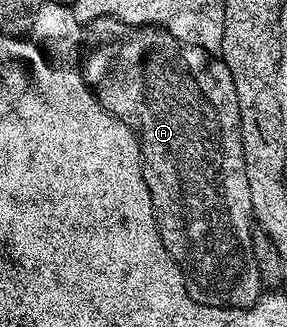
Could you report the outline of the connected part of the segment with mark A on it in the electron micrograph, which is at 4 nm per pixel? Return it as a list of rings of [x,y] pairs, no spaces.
[[[98,17],[86,22],[81,33],[81,68],[83,77],[96,99],[105,111],[112,113],[125,127],[135,132],[139,141],[139,156],[143,167],[145,187],[149,187],[149,195],[153,199],[155,222],[161,235],[161,243],[173,261],[179,264],[183,272],[183,280],[187,283],[187,295],[197,304],[204,307],[210,305],[230,305],[232,307],[250,307],[258,301],[264,292],[263,280],[259,278],[257,263],[253,259],[253,239],[251,231],[253,218],[249,203],[249,179],[245,179],[245,159],[241,147],[241,131],[239,130],[239,104],[237,91],[233,87],[233,75],[229,75],[229,67],[218,56],[196,45],[185,45],[173,35],[164,33],[162,29],[153,25],[130,25],[116,17]]]

